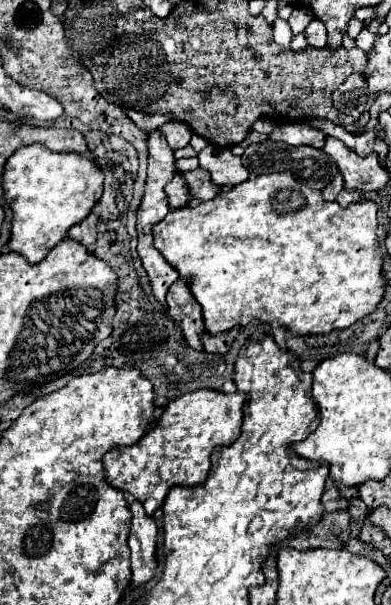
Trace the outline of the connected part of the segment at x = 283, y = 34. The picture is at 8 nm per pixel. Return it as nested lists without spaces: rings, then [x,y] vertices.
[[[276,19],[274,25],[272,25],[272,31],[274,31],[274,41],[276,41],[276,45],[282,47],[282,49],[288,49],[290,43],[292,43],[292,39],[294,39],[288,23],[286,23],[284,19]]]

